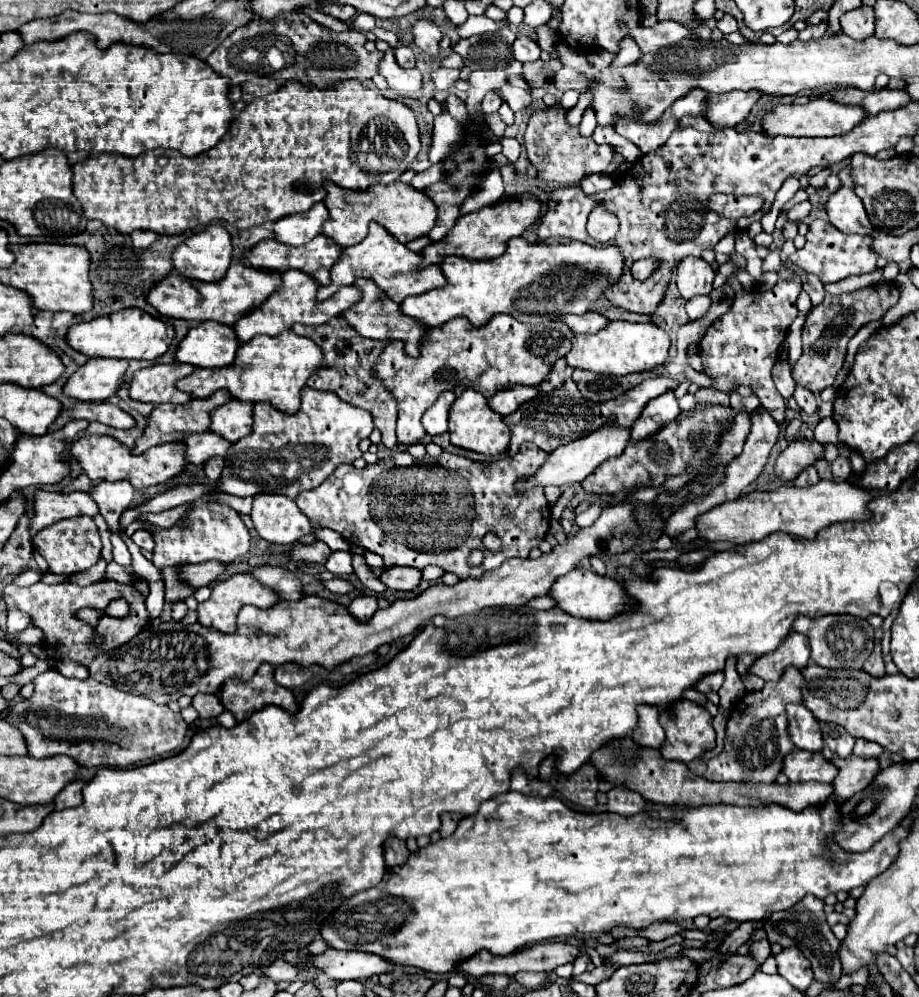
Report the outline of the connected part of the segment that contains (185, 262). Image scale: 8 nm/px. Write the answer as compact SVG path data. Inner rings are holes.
M208 225L204 231L190 235L172 251L172 265L178 275L198 281L218 281L226 275L232 261L232 241L228 231L222 225Z

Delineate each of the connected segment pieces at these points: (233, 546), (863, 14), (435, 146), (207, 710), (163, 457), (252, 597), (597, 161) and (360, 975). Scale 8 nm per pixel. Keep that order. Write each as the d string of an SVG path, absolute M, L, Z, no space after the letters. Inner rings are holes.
M204 495L192 505L194 509L184 517L184 521L188 521L188 527L182 529L174 525L168 531L154 533L156 549L154 549L152 563L158 569L170 567L170 565L190 565L190 563L206 563L206 561L218 561L228 565L250 549L248 529L244 527L240 515L234 509L214 503L212 495Z
M858 7L848 11L840 17L842 33L852 39L868 39L874 35L874 9L872 7Z
M444 105L444 113L434 119L432 145L430 145L430 151L428 151L430 163L440 163L442 159L446 159L452 143L456 143L460 139L462 139L462 127L450 117L450 113Z
M200 693L198 697L192 697L192 707L200 713L202 719L212 719L212 717L218 717L220 713L224 713L224 707L222 707L218 695Z
M84 435L70 449L72 457L76 457L80 467L84 469L84 473L92 481L98 481L98 479L100 481L126 479L138 491L142 491L146 487L154 487L158 483L164 483L164 481L176 477L182 471L182 467L186 465L184 451L186 451L186 447L182 447L180 443L162 443L162 445L156 445L152 449L148 449L142 455L132 455L128 447L124 447L122 443L118 443L116 439L106 437L106 435Z
M238 573L214 585L210 599L198 605L198 621L222 633L234 633L236 615L248 601L258 603L260 609L270 609L280 599L252 575Z
M560 105L536 111L528 121L524 139L528 159L538 169L538 177L550 183L558 183L560 187L578 185L584 175L602 173L610 165L614 155L614 149L610 145L598 145L594 143L594 139L582 139L576 127L568 127L566 111Z
M328 947L324 953L312 957L312 965L326 973L334 981L366 981L372 975L382 975L390 969L398 969L372 953L360 951L338 951Z

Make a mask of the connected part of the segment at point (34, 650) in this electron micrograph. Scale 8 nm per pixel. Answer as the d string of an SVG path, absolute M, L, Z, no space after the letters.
M30 647L30 653L36 659L48 661L50 669L40 673L34 681L38 685L34 687L34 695L30 699L22 699L16 705L12 705L6 721L10 721L14 727L22 729L28 745L28 753L36 759L46 759L54 755L68 755L82 767L130 767L134 763L142 763L146 759L156 761L162 757L168 757L170 753L176 753L186 737L188 725L180 717L180 713L172 713L168 705L156 705L154 701L146 697L134 697L130 693L122 693L120 689L112 689L108 685L102 685L94 681L92 677L80 681L80 679L68 679L62 673L54 669L54 661L50 661L48 653L42 647Z

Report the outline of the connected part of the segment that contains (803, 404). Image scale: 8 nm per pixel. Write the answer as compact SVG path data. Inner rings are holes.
M798 385L796 391L794 391L794 399L798 401L798 405L800 405L800 409L802 409L804 413L808 413L808 415L816 413L816 409L818 409L818 401L816 401L814 393L808 391L806 387L800 387L800 385Z

